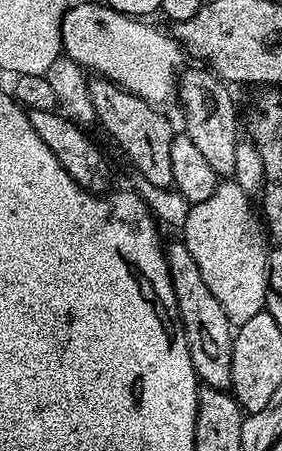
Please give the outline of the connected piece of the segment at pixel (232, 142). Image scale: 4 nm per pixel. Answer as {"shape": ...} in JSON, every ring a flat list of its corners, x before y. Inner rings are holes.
{"shape":[[203,68,194,70,180,82,182,110,186,113,184,132,196,144,196,149,207,158,208,164,220,176,233,175,236,168,236,148,240,141,240,114,234,107,234,98,230,95,231,87,223,82,213,70]]}

